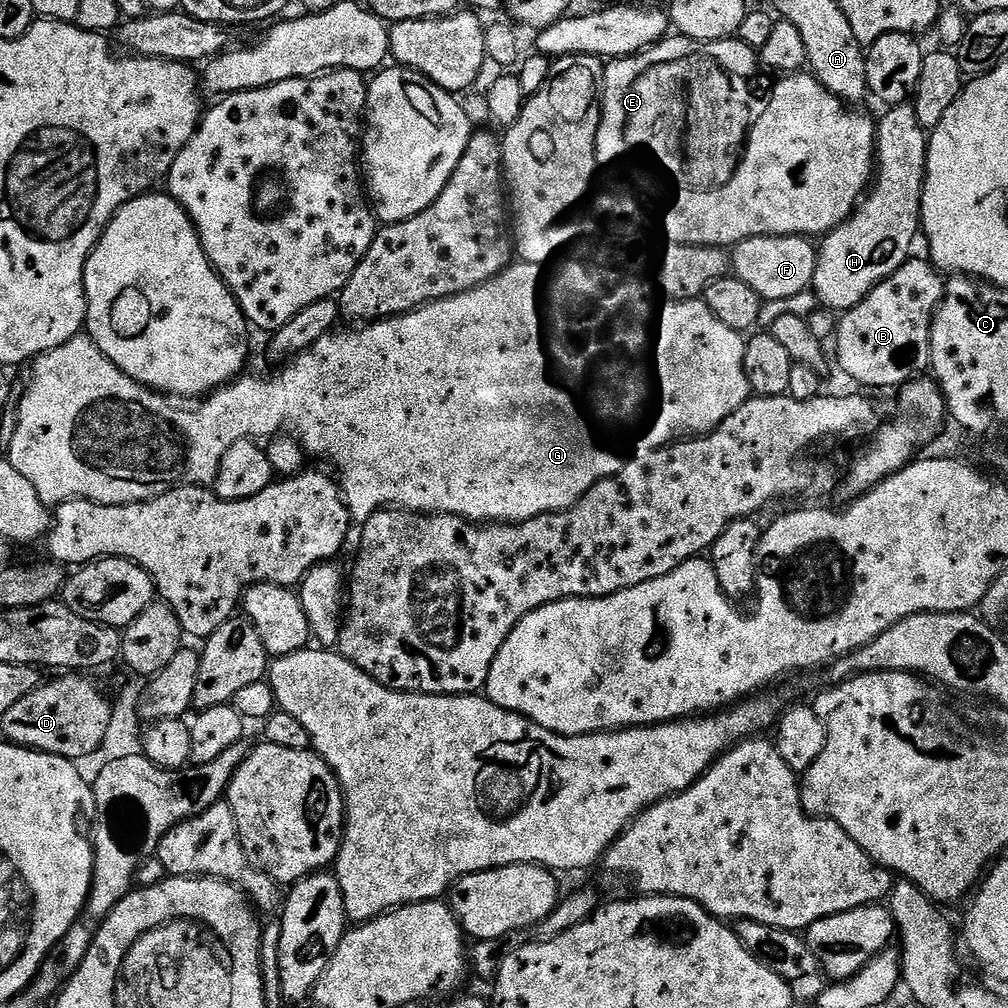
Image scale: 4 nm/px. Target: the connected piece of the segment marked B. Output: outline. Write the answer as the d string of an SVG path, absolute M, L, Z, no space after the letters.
M910 258L901 268L894 270L894 274L890 274L890 278L882 281L861 304L854 306L839 317L840 325L836 328L836 360L840 363L841 370L850 379L857 380L858 383L865 384L868 388L893 388L893 390L896 390L917 378L923 377L932 367L932 319L935 318L940 303L943 302L946 295L946 280L927 259L924 259L925 261L916 259Z

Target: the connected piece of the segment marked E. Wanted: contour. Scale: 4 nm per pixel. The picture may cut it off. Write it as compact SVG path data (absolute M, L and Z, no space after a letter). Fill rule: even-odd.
M679 34L669 35L667 38L660 41L658 44L653 44L652 47L644 52L638 52L634 56L622 56L613 59L611 63L604 69L604 82L602 85L602 95L600 97L600 125L598 126L598 138L596 139L596 166L601 173L608 175L608 180L613 184L613 189L619 190L625 197L631 198L637 205L641 204L646 211L652 216L657 216L660 219L660 224L664 227L664 236L668 239L669 245L675 246L678 244L693 244L695 248L723 248L727 249L728 244L739 246L746 238L754 238L755 236L807 236L809 238L820 238L825 234L832 232L840 224L844 224L852 213L856 211L862 197L869 191L870 185L874 180L874 169L876 167L876 126L877 121L871 120L864 112L856 112L855 107L849 106L845 101L839 100L837 96L832 94L830 90L817 80L811 74L788 74L780 80L772 88L772 97L768 100L768 105L764 108L764 113L756 120L756 125L748 132L748 124L744 119L748 116L748 95L751 94L752 88L748 85L748 79L755 74L758 69L758 52L757 49L746 46L739 38L731 40L715 40L714 42L704 42L703 40L692 40L688 36ZM728 112L732 112L732 116L736 120L728 120Z

